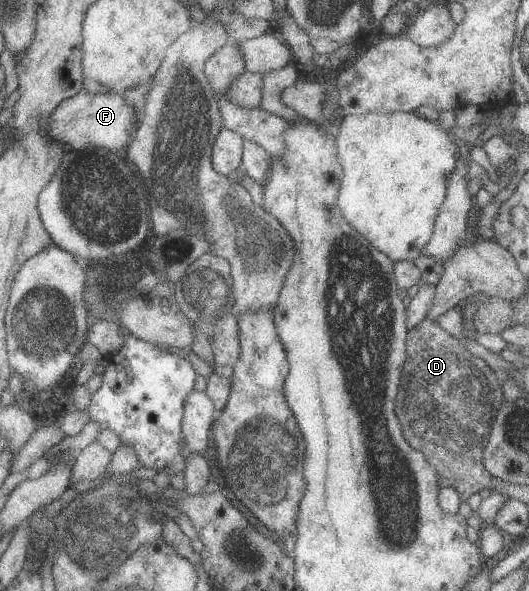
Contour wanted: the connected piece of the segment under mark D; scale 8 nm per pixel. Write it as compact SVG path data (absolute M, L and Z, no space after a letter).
M425 318L422 322L416 323L416 326L407 329L405 336L405 359L402 365L402 372L400 382L398 385L398 392L393 400L393 409L397 416L397 424L400 426L401 433L406 439L406 442L417 451L422 451L425 459L435 468L437 472L437 485L439 488L452 487L457 490L461 502L472 496L475 492L479 492L483 488L490 489L492 480L491 474L483 467L483 448L487 443L489 436L490 425L493 423L493 418L497 413L498 408L504 401L502 385L498 382L498 373L494 373L493 370L486 365L484 359L473 356L462 346L462 340L456 337L450 336L448 332L442 330L435 320Z

